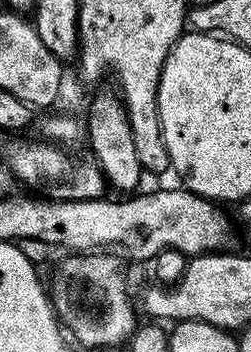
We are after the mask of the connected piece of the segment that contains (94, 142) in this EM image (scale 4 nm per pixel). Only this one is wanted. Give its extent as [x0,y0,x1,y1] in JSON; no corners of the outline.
[84,90,144,193]

